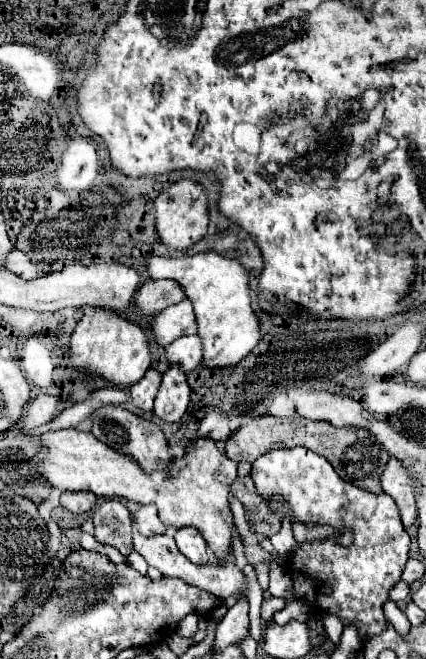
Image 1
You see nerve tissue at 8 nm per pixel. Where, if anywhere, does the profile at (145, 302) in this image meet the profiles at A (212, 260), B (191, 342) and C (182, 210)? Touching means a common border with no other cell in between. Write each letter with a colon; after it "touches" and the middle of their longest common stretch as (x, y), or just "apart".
A: touches (173, 281)
B: apart
C: apart

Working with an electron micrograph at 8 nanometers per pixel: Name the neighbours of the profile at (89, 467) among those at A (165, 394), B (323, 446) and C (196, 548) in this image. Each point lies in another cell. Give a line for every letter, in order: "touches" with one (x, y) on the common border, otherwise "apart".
A: apart
B: touches (229, 458)
C: touches (199, 533)

